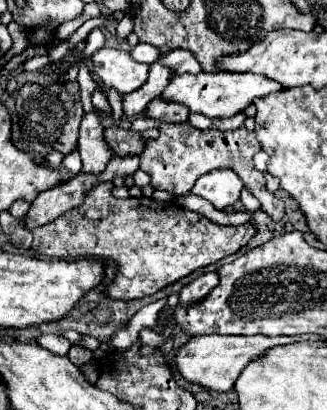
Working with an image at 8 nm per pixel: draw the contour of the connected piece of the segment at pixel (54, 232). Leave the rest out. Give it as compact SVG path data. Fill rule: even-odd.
M102 182L88 192L88 198L80 208L74 208L44 226L36 226L32 230L32 250L50 258L112 258L118 264L120 276L104 288L104 296L134 300L152 296L190 272L238 252L250 242L254 232L254 224L250 222L222 226L178 204L158 202L146 196L122 200L112 196L112 182Z

